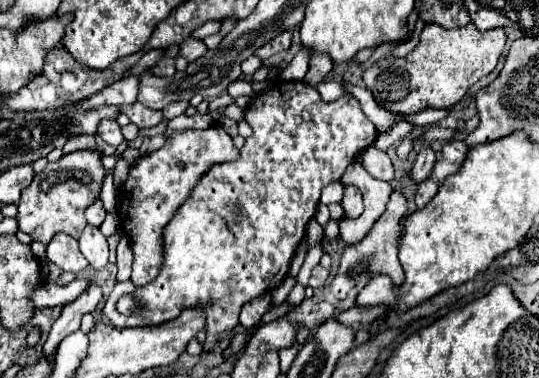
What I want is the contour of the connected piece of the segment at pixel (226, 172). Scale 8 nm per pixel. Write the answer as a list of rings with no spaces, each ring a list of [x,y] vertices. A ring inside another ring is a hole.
[[[276,82],[276,84],[272,84],[268,90],[264,90],[262,94],[258,94],[252,100],[250,108],[246,110],[246,122],[252,126],[254,134],[250,138],[246,138],[244,146],[240,149],[240,158],[230,162],[230,164],[216,164],[216,166],[212,166],[204,174],[204,178],[200,178],[200,184],[194,188],[192,196],[188,196],[186,204],[180,206],[176,216],[166,224],[164,236],[162,236],[164,238],[164,244],[162,244],[164,246],[164,264],[160,266],[160,274],[152,282],[142,286],[142,288],[136,288],[134,282],[118,282],[114,286],[114,290],[110,292],[110,298],[104,304],[104,314],[108,316],[112,326],[118,326],[118,328],[126,328],[126,326],[156,326],[156,324],[164,324],[168,320],[174,320],[180,314],[182,308],[192,308],[196,304],[202,304],[206,308],[206,332],[230,332],[230,330],[234,330],[238,326],[238,312],[244,306],[244,302],[250,302],[252,298],[258,298],[260,294],[278,288],[282,284],[282,280],[286,278],[286,272],[290,268],[290,260],[292,260],[292,256],[296,252],[296,246],[298,246],[298,242],[306,234],[306,224],[316,214],[316,204],[320,200],[322,188],[328,186],[334,180],[340,180],[344,170],[348,168],[348,164],[352,164],[356,160],[356,156],[362,150],[366,150],[376,140],[376,136],[378,136],[376,126],[364,116],[362,108],[360,108],[360,104],[358,104],[358,100],[354,96],[346,94],[346,96],[334,100],[334,102],[322,102],[318,90],[314,86],[310,86],[310,84],[306,84],[306,82]],[[124,294],[130,294],[136,300],[138,312],[126,316],[126,314],[120,314],[116,310],[116,302]]]

